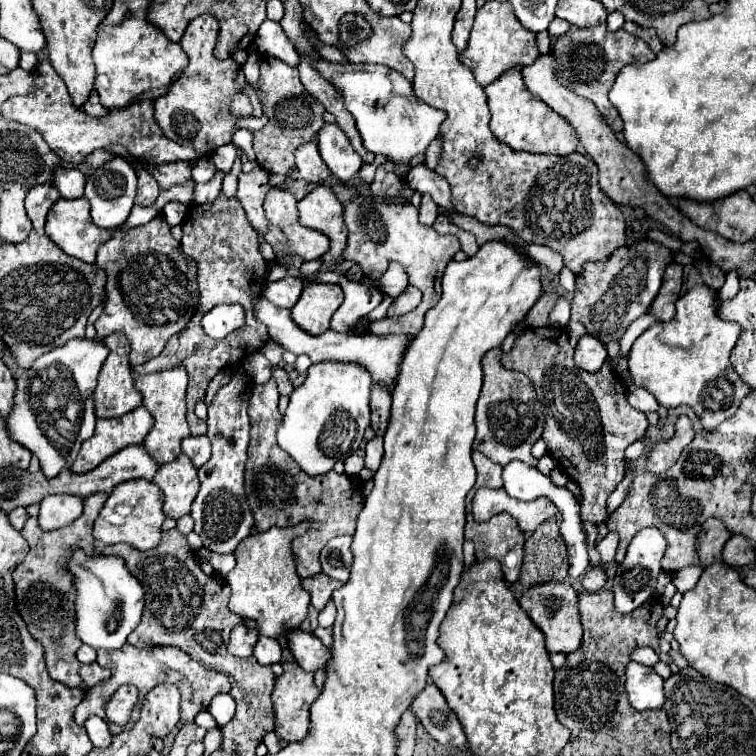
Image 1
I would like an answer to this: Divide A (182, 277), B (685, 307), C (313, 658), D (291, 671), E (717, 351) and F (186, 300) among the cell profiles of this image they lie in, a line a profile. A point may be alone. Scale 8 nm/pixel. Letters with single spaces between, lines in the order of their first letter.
A F
B E
C
D

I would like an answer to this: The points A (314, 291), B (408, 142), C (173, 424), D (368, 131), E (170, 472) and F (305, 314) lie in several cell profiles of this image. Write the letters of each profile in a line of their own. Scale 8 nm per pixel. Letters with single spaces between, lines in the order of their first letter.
A F
B D
C
E

